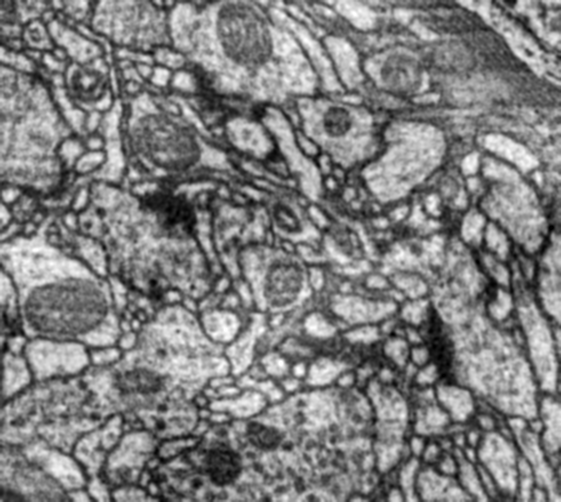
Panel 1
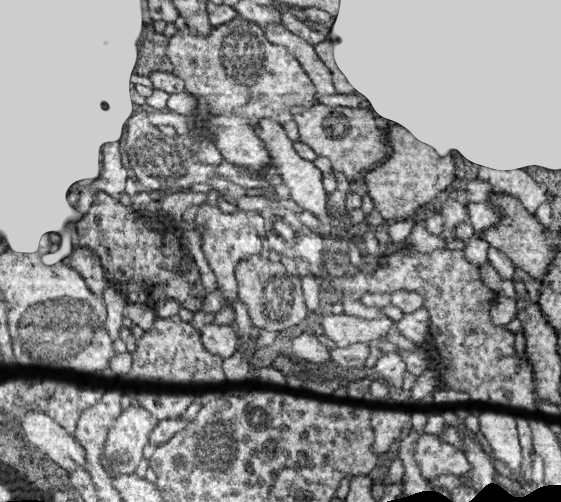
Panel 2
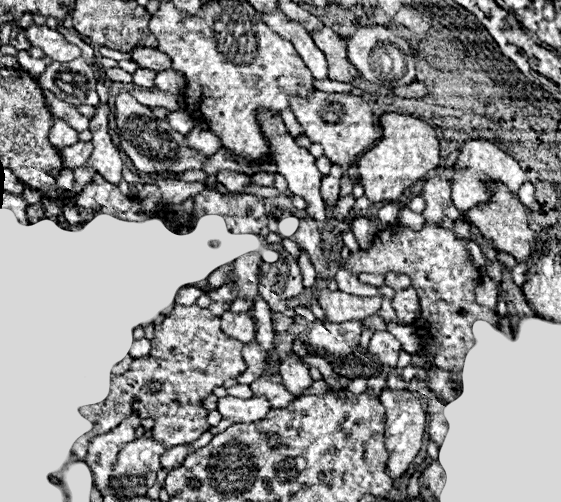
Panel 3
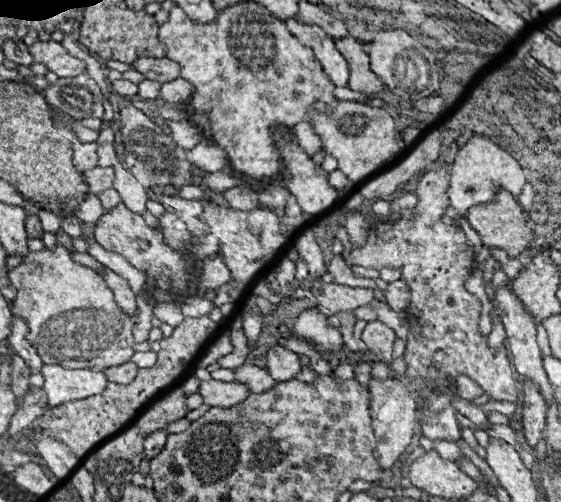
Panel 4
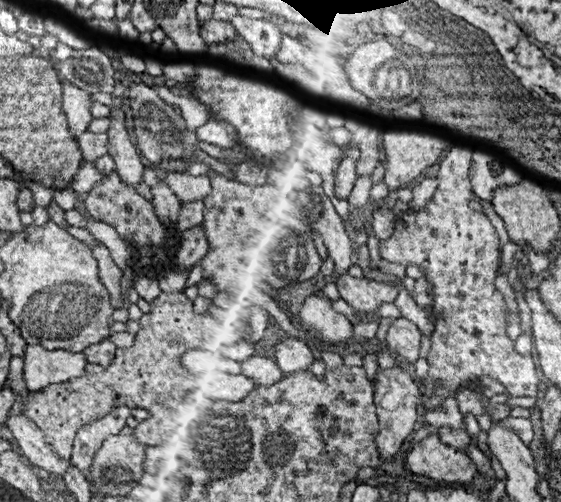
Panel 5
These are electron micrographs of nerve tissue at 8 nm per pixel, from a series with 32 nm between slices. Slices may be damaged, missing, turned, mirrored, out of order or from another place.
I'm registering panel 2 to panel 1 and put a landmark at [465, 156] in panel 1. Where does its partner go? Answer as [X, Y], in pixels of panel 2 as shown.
[470, 182]

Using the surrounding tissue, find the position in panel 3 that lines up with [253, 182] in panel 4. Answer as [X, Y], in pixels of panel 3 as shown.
[245, 164]

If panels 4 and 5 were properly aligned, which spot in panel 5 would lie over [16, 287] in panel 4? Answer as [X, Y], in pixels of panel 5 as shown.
[5, 262]

